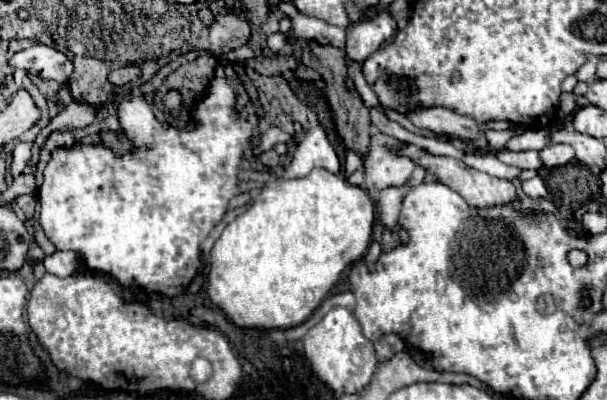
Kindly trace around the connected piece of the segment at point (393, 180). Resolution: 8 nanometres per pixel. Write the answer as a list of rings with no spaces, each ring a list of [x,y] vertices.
[[[382,132],[372,134],[368,152],[364,156],[364,168],[366,168],[364,184],[368,190],[404,186],[410,180],[416,162],[404,154],[398,154],[396,148],[402,150],[406,148],[406,144]]]

